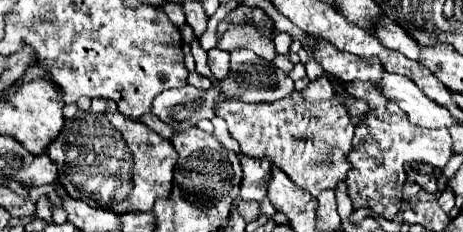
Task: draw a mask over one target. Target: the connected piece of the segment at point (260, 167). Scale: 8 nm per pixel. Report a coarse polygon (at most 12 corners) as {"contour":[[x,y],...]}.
{"contour":[[240,156],[240,200],[262,202],[270,162]]}

